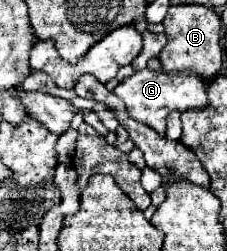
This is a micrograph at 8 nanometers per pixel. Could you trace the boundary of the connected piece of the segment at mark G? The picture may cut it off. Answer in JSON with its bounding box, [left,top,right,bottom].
[113,68,209,136]

